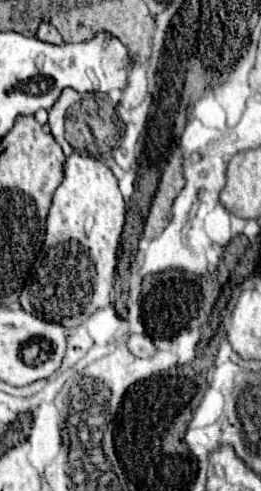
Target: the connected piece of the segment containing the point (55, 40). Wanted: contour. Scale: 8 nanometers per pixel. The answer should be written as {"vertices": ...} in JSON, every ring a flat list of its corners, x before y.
{"vertices":[[42,24,40,28,38,28,38,34,36,34,40,40,44,40,44,42,48,42,48,44,62,44,62,36,60,36,60,32,52,26,52,24]]}

